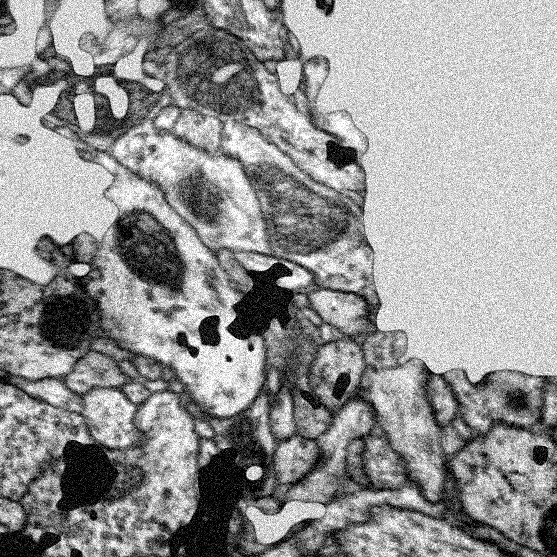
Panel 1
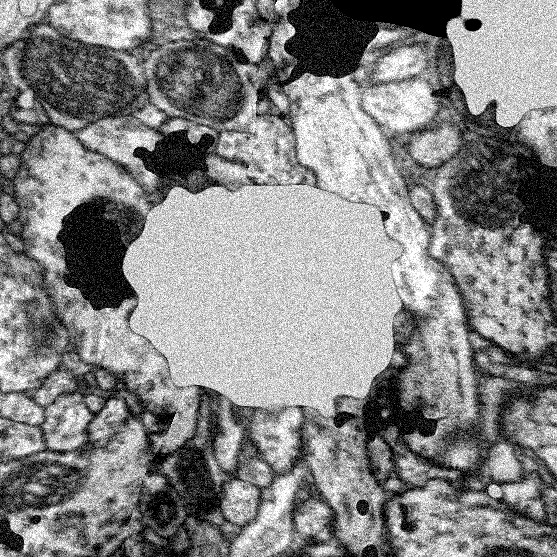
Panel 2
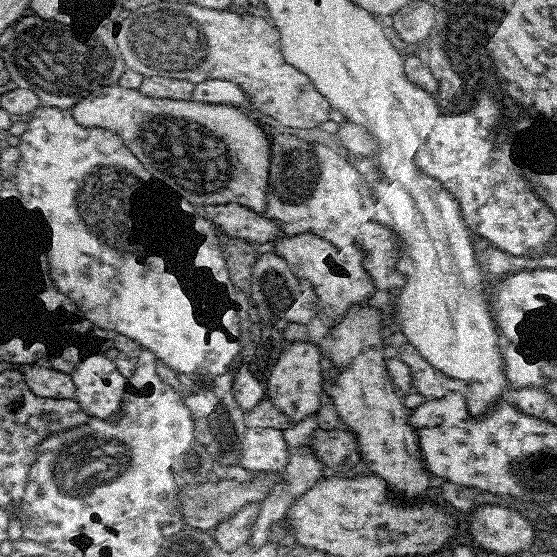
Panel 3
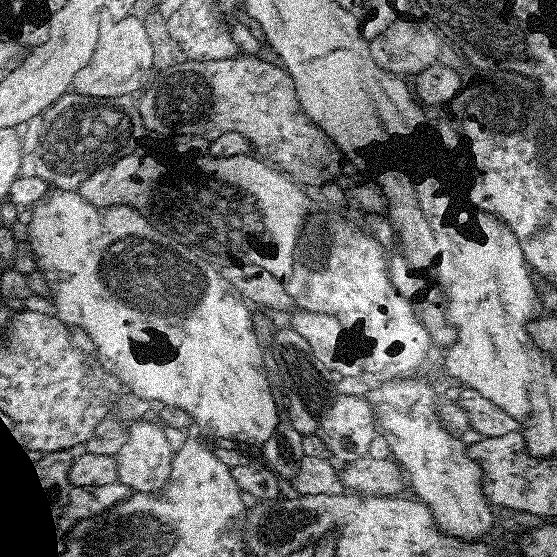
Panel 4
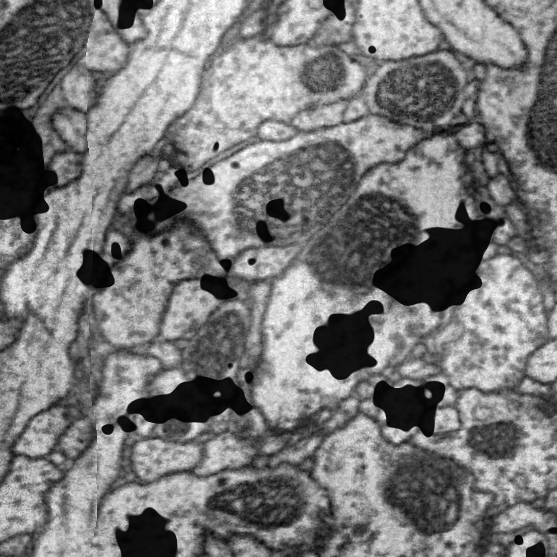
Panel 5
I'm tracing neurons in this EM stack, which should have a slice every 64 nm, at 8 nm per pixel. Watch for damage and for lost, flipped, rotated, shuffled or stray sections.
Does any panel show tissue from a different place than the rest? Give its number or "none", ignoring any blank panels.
none

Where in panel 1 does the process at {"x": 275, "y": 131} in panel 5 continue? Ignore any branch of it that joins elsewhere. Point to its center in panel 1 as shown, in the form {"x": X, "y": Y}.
{"x": 316, "y": 227}

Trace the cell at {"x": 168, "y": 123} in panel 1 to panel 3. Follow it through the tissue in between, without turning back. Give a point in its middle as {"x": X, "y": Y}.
{"x": 131, "y": 80}

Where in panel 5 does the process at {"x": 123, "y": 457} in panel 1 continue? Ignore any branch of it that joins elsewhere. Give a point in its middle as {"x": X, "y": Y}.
{"x": 398, "y": 512}

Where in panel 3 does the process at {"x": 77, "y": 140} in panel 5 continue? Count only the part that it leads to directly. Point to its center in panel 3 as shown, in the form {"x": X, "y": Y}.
{"x": 414, "y": 24}

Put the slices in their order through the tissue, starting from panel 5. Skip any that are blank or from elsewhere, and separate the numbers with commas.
5, 4, 3, 2, 1

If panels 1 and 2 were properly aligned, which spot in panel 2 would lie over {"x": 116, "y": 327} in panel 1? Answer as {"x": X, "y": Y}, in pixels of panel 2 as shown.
{"x": 87, "y": 340}

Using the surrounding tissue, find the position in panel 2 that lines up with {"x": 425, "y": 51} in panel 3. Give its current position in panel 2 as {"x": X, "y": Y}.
{"x": 432, "y": 181}

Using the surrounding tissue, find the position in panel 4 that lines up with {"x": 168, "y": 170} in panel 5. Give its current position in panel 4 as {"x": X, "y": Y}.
{"x": 331, "y": 180}

